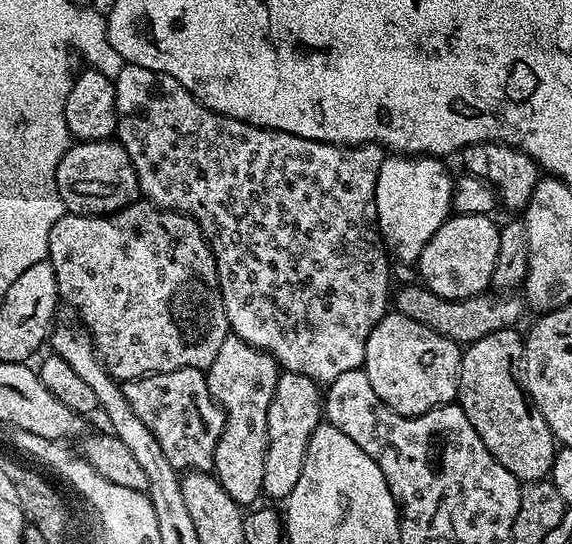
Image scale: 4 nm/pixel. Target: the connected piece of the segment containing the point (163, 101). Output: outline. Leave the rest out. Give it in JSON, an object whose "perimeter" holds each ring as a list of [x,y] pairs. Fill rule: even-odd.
{"perimeter":[[[123,64],[120,75],[113,78],[113,82],[118,108],[116,140],[124,147],[124,151],[128,151],[128,159],[132,159],[132,167],[138,176],[138,188],[144,194],[145,200],[151,201],[158,208],[170,209],[173,213],[182,213],[185,217],[193,219],[206,236],[206,242],[210,244],[210,250],[216,259],[220,295],[224,299],[224,315],[230,324],[230,333],[244,339],[244,343],[272,354],[285,372],[308,375],[308,379],[312,379],[320,387],[328,387],[336,379],[340,379],[344,371],[363,368],[368,335],[372,335],[375,325],[388,312],[388,249],[378,231],[378,216],[374,202],[376,179],[380,175],[383,161],[388,156],[387,150],[376,144],[329,145],[323,141],[309,141],[303,137],[288,135],[279,129],[261,129],[246,121],[237,121],[234,117],[211,113],[183,85],[176,83],[176,79],[166,77],[162,73],[153,73],[148,67]]]}

